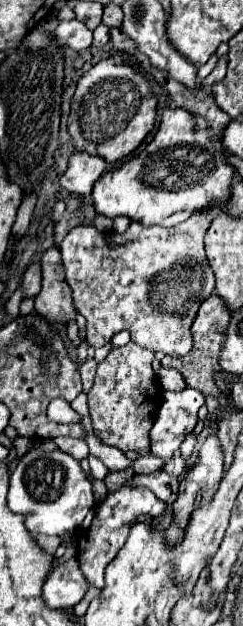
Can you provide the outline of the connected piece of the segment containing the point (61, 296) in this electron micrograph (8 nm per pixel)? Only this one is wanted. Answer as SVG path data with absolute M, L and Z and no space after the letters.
M51 246L45 250L43 258L43 288L35 298L35 310L39 316L53 320L55 324L67 324L75 318L75 308L71 300L71 288L63 276L63 262L59 248Z

